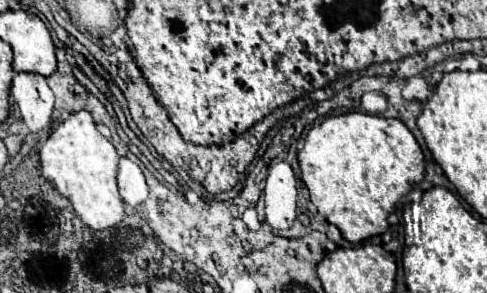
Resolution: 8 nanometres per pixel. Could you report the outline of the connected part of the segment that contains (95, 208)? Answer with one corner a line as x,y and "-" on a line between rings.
87,111
71,113
61,121
39,149
43,177
73,203
73,211
95,231
115,227
125,217
125,203
117,191
119,155
109,139
105,139

